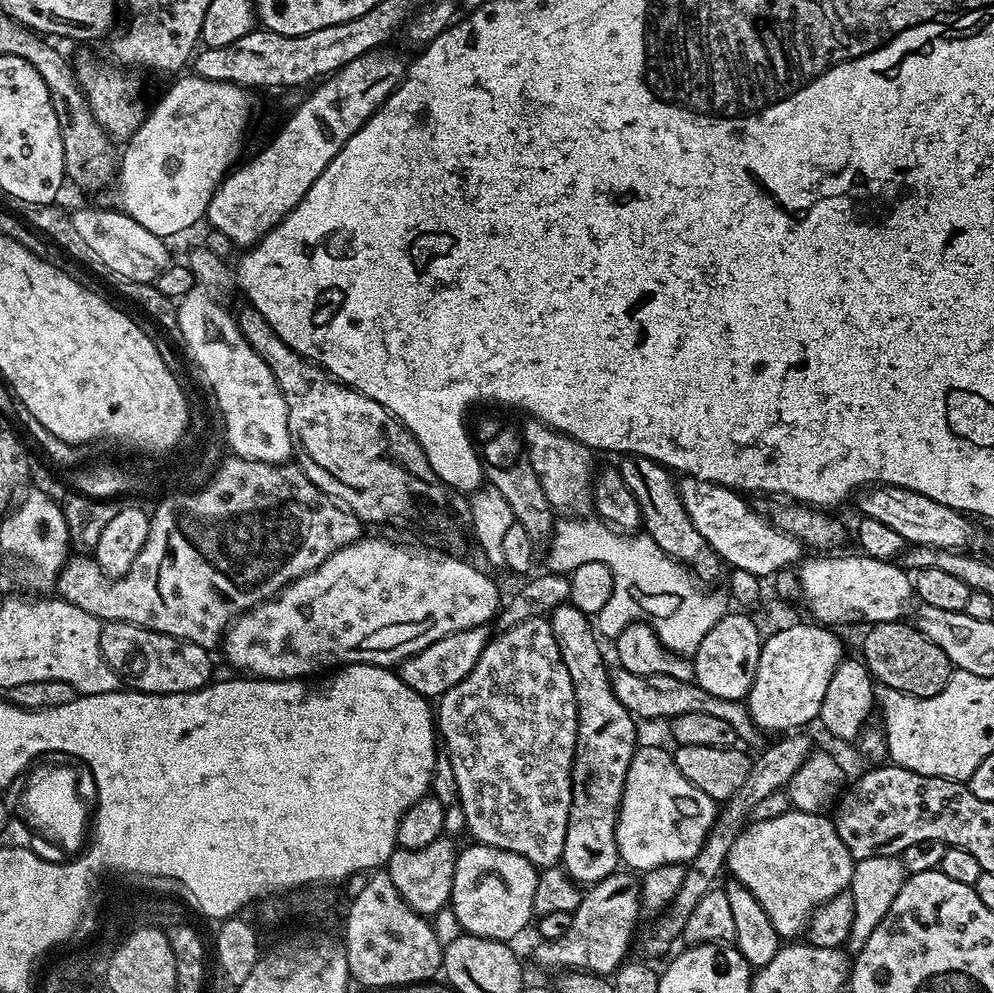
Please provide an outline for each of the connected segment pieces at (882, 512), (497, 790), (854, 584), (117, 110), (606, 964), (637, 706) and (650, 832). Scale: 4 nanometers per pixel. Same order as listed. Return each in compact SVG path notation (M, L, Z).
M876 484L863 489L855 500L860 507L858 510L860 516L869 516L885 526L891 526L895 532L902 534L905 545L908 546L921 544L931 548L964 550L976 536L976 528L971 524L973 521L965 513L954 510L950 506L942 506L942 502L934 502L934 498L926 498L926 494L918 494L918 490Z
M535 616L524 620L518 626L503 629L496 635L489 639L488 645L482 650L474 670L470 670L470 674L466 674L466 678L462 678L462 682L458 682L458 686L446 690L446 694L439 697L438 707L434 712L434 723L438 729L439 739L442 741L443 751L454 770L456 799L464 811L467 831L470 835L472 834L471 839L478 844L489 844L495 848L510 850L514 854L522 854L522 858L526 858L536 865L537 869L543 870L555 865L560 860L566 842L566 826L572 801L572 759L576 749L574 686L570 686L570 674L566 674L562 654L558 654L558 642L554 642L554 634L544 616Z
M812 554L812 557L801 559L798 564L798 579L802 600L808 603L815 619L825 626L837 626L847 620L865 620L871 626L882 622L903 621L904 616L914 604L914 580L899 563L890 560L870 558L863 554L856 556L836 556L840 554Z
M92 56L78 57L74 60L76 78L98 126L102 126L104 133L113 141L127 142L136 133L138 126L142 126L146 115L146 104L144 108L144 100L140 97L140 80L136 77L139 75L127 67L105 60L95 60Z
M617 870L602 882L591 885L581 895L579 906L572 913L569 930L566 930L566 934L562 938L539 941L534 950L534 958L540 965L550 968L562 966L564 970L573 970L589 975L613 975L627 957L626 952L636 926L635 921L641 910L639 879L629 871Z
M617 666L617 668L613 667L611 669L610 677L612 689L618 698L618 702L622 702L622 706L626 706L629 714L641 721L664 719L667 721L669 718L690 714L691 712L701 712L730 723L745 745L756 743L756 745L759 745L761 743L761 729L752 723L752 716L748 712L747 703L718 698L714 694L710 694L710 690L702 690L702 686L692 680L670 678L662 672L645 674L641 671L632 672L628 668Z
M652 744L637 747L630 770L626 770L626 786L616 823L621 861L640 874L667 864L687 865L702 850L717 811L717 801L702 794L694 782L682 778L682 770L678 770L671 751Z

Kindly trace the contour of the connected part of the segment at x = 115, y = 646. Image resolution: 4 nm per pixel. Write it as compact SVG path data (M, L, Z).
M109 620L101 627L100 653L109 666L120 673L121 681L137 692L193 692L213 679L209 649L125 620Z

